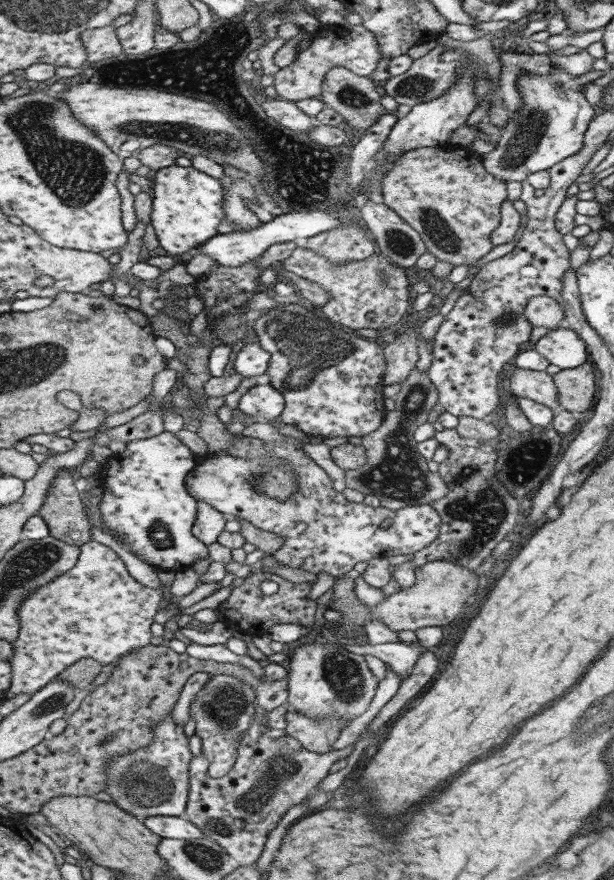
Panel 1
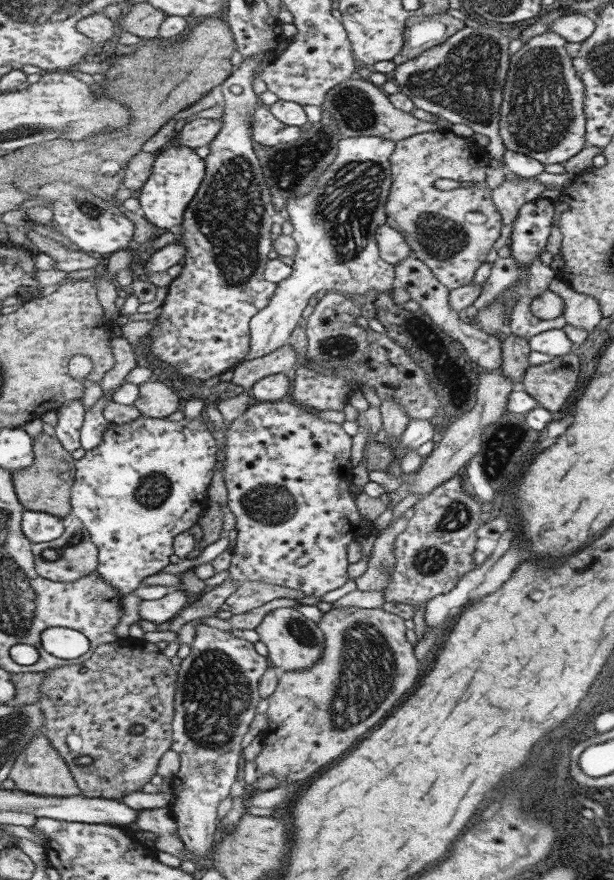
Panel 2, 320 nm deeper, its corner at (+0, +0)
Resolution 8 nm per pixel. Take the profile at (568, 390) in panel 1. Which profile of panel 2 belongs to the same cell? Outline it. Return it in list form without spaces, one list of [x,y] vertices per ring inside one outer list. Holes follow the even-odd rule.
[[[571,352],[550,357],[549,362],[529,365],[521,376],[523,390],[537,406],[552,413],[560,410],[575,388],[579,374],[579,359]]]

